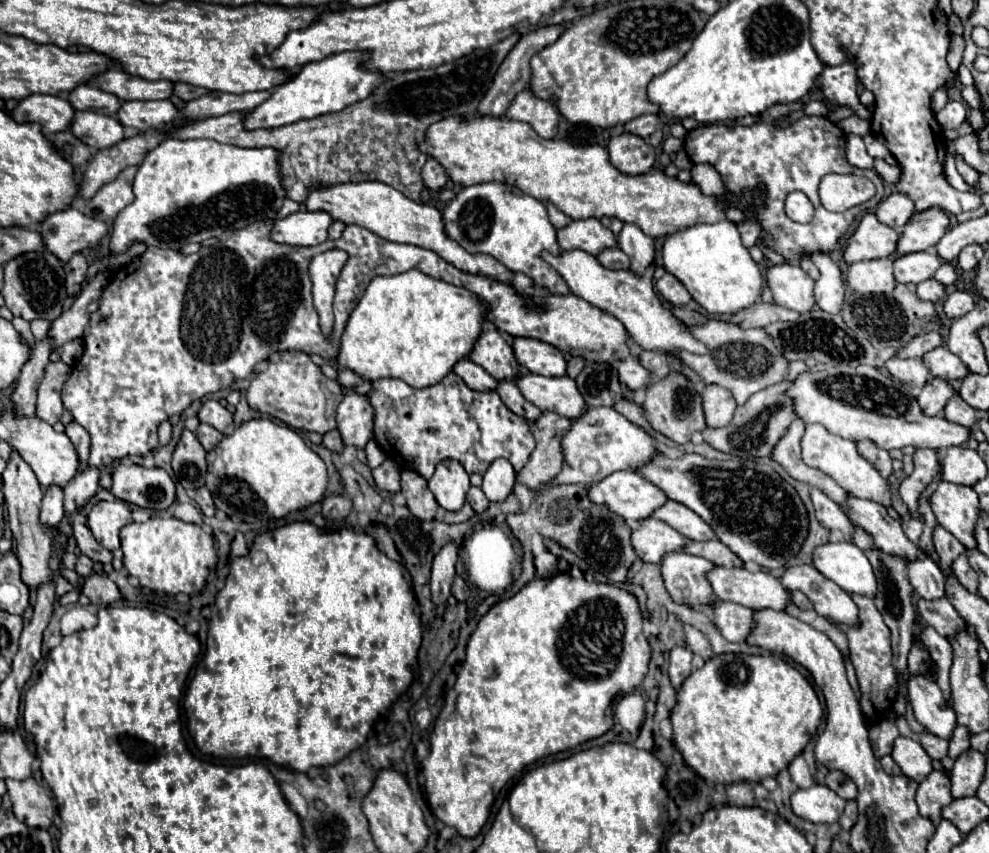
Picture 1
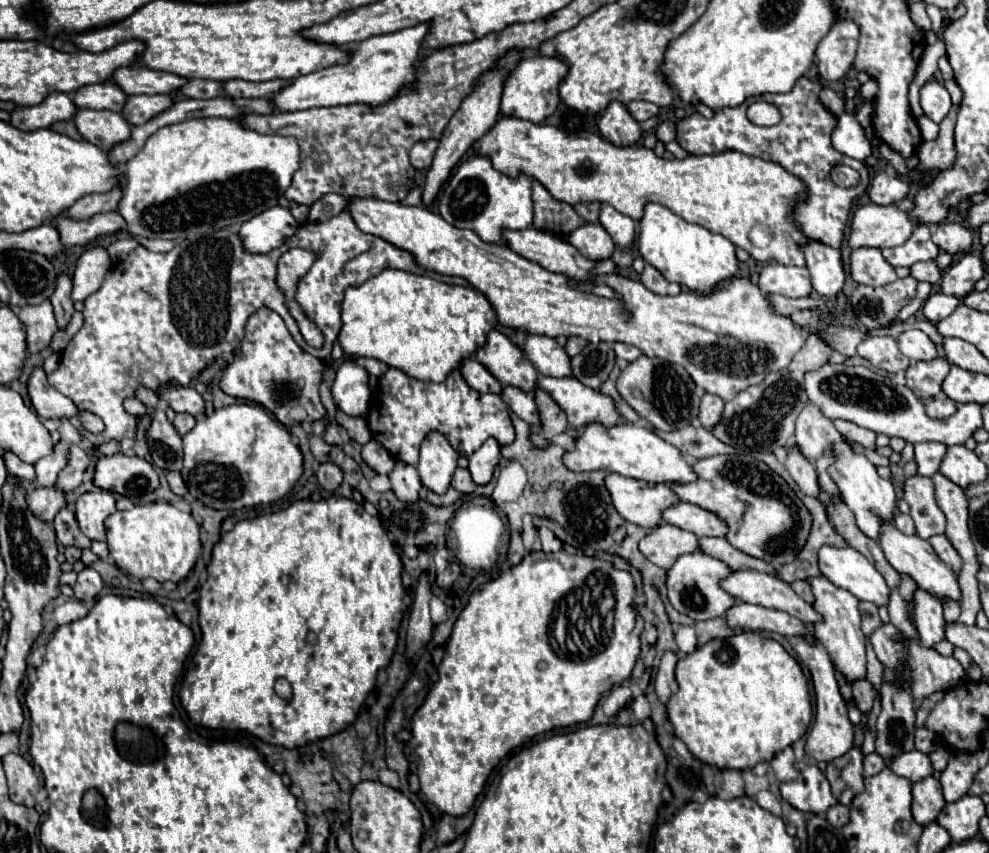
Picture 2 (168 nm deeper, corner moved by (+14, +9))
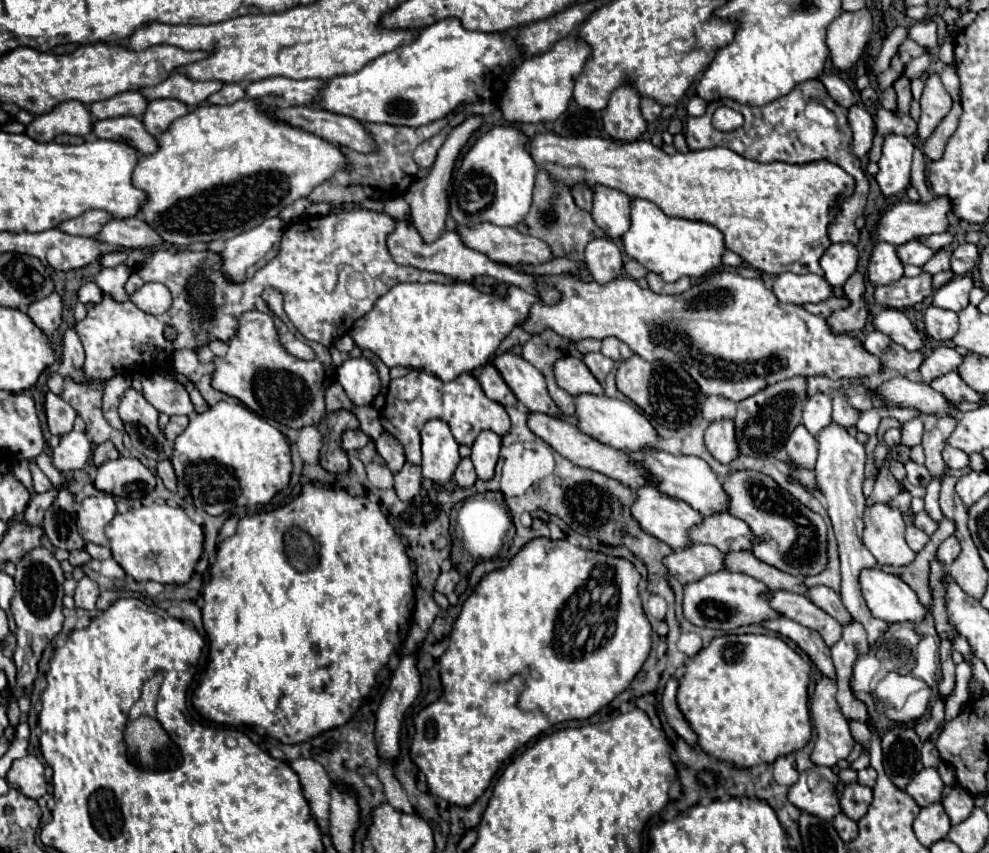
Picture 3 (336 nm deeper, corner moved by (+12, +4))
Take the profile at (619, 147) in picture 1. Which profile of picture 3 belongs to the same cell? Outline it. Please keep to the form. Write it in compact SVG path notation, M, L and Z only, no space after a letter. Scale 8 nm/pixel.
M631 82L621 84L609 98L609 104L603 112L603 126L605 132L623 142L639 140L641 134L647 130L647 122L639 108L641 96L633 88Z

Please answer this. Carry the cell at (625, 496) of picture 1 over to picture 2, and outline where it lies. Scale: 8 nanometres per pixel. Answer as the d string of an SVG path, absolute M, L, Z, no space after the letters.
M607 473L605 487L611 493L611 501L617 513L645 529L657 527L661 511L675 505L679 497L665 483L641 483L617 473Z

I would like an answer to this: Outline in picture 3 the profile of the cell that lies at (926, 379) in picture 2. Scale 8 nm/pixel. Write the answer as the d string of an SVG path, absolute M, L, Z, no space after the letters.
M937 346L935 350L931 350L927 354L927 358L923 360L919 372L923 376L923 382L931 382L937 376L943 376L945 372L957 370L959 364L963 362L963 356L949 346Z

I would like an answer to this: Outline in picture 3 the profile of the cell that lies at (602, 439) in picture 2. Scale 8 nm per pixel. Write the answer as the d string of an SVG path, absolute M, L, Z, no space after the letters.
M645 450L643 464L645 464L645 470L653 478L659 480L657 488L661 492L665 492L671 498L685 500L691 508L695 508L703 516L711 516L711 514L729 510L729 496L723 490L721 480L717 478L717 474L711 470L711 466L705 460L701 460L697 456L673 456L663 450Z

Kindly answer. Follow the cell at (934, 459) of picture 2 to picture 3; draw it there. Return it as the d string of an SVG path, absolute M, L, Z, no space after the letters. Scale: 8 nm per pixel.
M945 446L943 460L947 462L947 466L951 470L957 470L957 468L963 468L963 466L969 464L969 456L963 450L957 450L957 448L951 448L951 446Z

